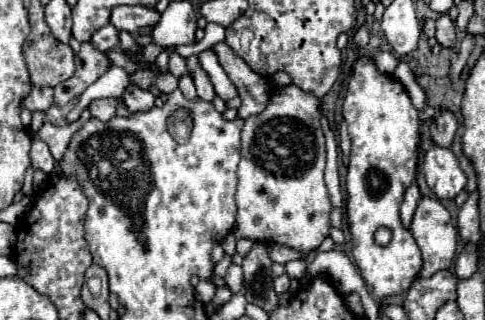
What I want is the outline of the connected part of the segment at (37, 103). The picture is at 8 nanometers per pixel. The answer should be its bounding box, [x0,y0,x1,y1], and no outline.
[23,87,53,111]

